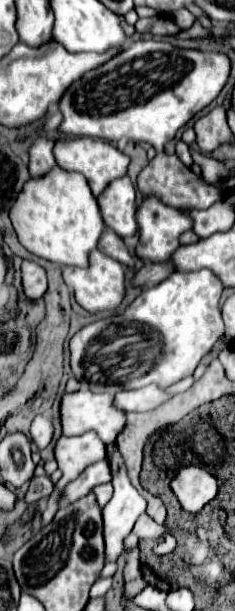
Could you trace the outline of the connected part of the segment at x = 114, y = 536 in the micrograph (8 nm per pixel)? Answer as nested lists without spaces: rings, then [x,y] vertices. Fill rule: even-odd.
[[[116,443],[108,445],[112,463],[112,499],[104,507],[104,543],[106,559],[116,559],[124,551],[124,537],[132,531],[136,519],[146,513],[144,497],[134,489],[126,473],[126,465]]]

